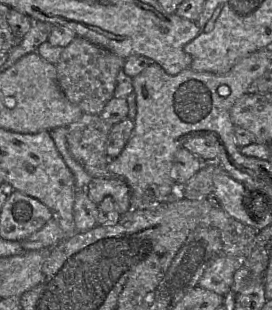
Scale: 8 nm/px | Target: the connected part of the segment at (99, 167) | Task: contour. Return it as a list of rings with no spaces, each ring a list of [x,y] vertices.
[[[83,113],[67,129],[67,146],[71,156],[92,177],[117,177],[108,169],[106,142],[113,125],[106,124],[99,115]]]

